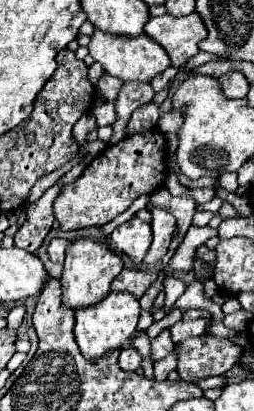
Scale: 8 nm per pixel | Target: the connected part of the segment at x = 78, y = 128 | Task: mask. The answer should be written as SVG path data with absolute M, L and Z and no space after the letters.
M86 112L86 114L76 122L76 126L74 126L74 136L78 138L78 144L80 144L80 146L86 142L86 134L88 134L90 130L94 130L94 128L96 128L96 120L94 120L94 114L90 114L90 112Z

